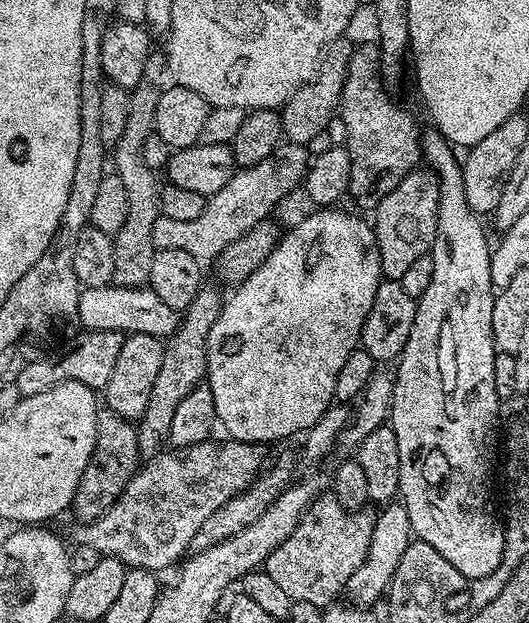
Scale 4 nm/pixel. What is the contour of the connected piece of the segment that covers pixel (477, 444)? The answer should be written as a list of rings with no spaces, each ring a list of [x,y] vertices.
[[[426,128],[421,135],[421,156],[424,164],[433,170],[437,176],[439,187],[439,211],[437,212],[437,234],[431,250],[435,272],[431,274],[431,283],[427,291],[423,291],[421,297],[416,298],[417,310],[415,311],[415,323],[411,327],[411,335],[407,335],[407,347],[403,347],[401,356],[396,362],[397,373],[393,377],[393,408],[391,410],[391,424],[395,435],[399,439],[399,497],[407,507],[407,515],[411,519],[411,527],[416,540],[423,543],[431,543],[459,575],[463,575],[468,581],[483,579],[491,575],[499,567],[505,550],[505,527],[493,513],[489,513],[489,472],[493,469],[493,449],[489,446],[489,440],[493,437],[493,424],[497,421],[497,412],[503,405],[502,398],[495,391],[495,359],[497,358],[497,345],[493,341],[491,331],[491,311],[495,290],[491,279],[491,241],[481,226],[482,218],[475,211],[471,211],[469,196],[465,190],[465,171],[459,157],[456,157],[454,146],[445,140],[445,136],[437,132],[436,128]]]

